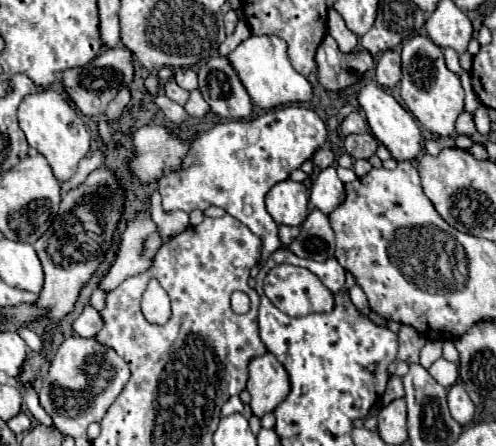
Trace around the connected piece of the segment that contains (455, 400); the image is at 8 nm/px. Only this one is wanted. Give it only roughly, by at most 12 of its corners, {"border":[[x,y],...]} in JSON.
{"border":[[464,384],[448,392],[450,414],[462,426],[474,418],[474,404]]}

